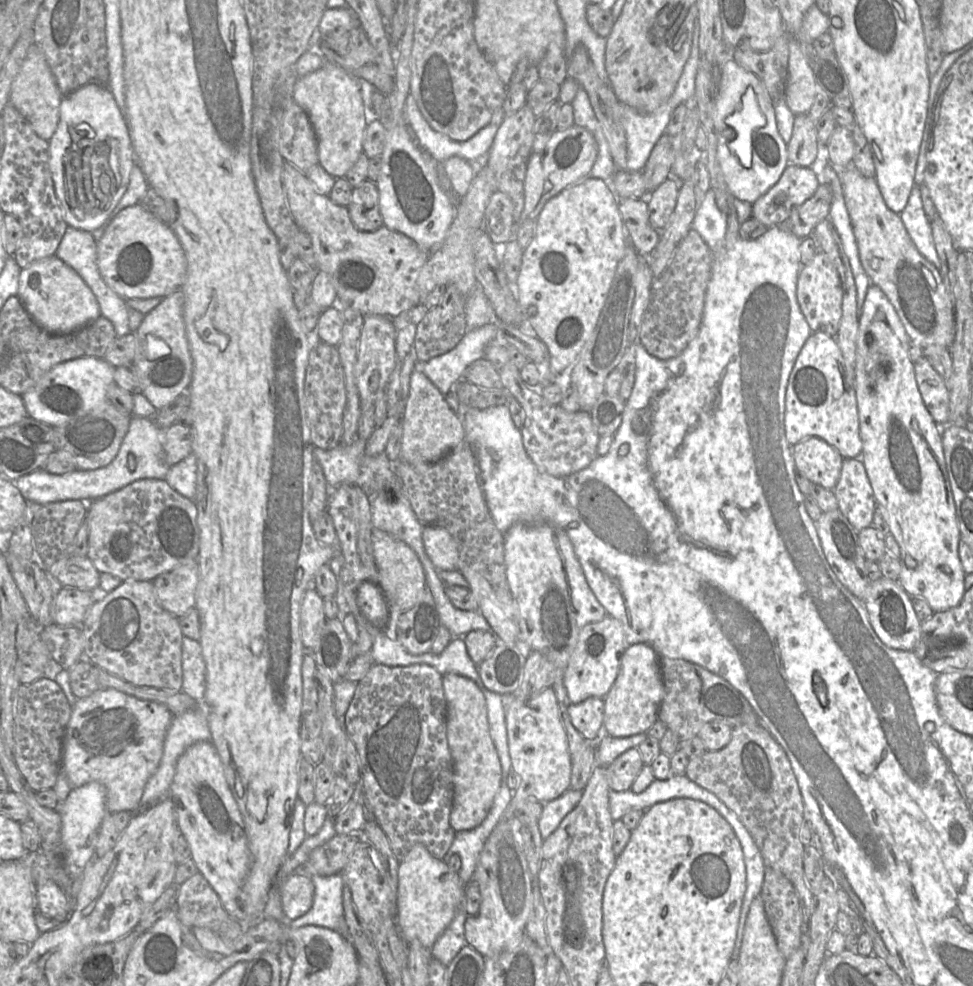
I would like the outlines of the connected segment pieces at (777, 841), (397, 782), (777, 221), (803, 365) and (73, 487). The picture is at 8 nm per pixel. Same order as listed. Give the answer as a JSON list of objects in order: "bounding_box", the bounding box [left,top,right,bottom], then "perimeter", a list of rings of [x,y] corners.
[{"bounding_box":[684,724,814,953],"perimeter":[[[760,724],[732,727],[730,742],[720,750],[706,751],[702,755],[690,758],[684,775],[700,787],[713,793],[731,809],[759,848],[766,867],[780,872],[792,883],[801,905],[801,947],[806,953],[809,945],[810,920],[814,910],[814,895],[807,885],[803,870],[805,846],[800,840],[800,829],[805,820],[803,800],[796,777],[784,750]]]},{"bounding_box":[343,664,456,862],"perimeter":[[[374,664],[367,674],[357,683],[351,703],[343,718],[344,729],[348,738],[355,744],[360,762],[361,784],[365,798],[364,808],[371,812],[373,819],[386,834],[395,857],[401,862],[416,843],[423,844],[436,859],[443,860],[450,849],[456,831],[450,825],[450,814],[454,798],[454,763],[447,740],[447,703],[444,695],[442,675],[427,664],[409,666],[386,666]]]},{"bounding_box":[752,165,819,228],"perimeter":[[[788,165],[777,183],[752,204],[752,218],[768,228],[780,225],[794,208],[816,192],[819,185],[811,168]]]},{"bounding_box":[784,332,863,459],"perimeter":[[[815,332],[803,345],[788,379],[784,426],[790,446],[817,437],[834,447],[844,459],[861,458],[863,443],[854,373],[846,367],[836,337]]]},{"bounding_box":[14,416,169,505],"perimeter":[[[132,416],[118,453],[107,466],[94,470],[75,470],[62,475],[38,469],[16,479],[14,484],[27,502],[40,505],[64,500],[92,502],[137,480],[165,479],[169,468],[164,460],[162,431],[152,418]]]}]

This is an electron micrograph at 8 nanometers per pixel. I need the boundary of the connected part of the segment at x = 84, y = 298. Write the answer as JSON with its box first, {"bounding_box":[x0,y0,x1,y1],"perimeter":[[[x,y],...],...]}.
{"bounding_box":[17,256,101,334],"perimeter":[[[56,256],[40,259],[21,269],[17,295],[32,319],[54,334],[69,334],[101,315],[97,299],[89,286]]]}

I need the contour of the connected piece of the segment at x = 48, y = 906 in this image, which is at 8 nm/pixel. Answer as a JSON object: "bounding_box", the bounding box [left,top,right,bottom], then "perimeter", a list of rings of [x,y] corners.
{"bounding_box":[35,880,73,922],"perimeter":[[[48,880],[46,883],[35,883],[36,909],[47,918],[66,922],[73,911],[73,902],[57,884]]]}

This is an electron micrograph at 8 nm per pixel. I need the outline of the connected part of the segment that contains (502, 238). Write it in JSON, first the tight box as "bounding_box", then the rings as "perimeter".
{"bounding_box":[483,191,513,244],"perimeter":[[[496,191],[488,201],[484,214],[483,229],[497,244],[510,240],[513,219],[513,205],[507,194]]]}

